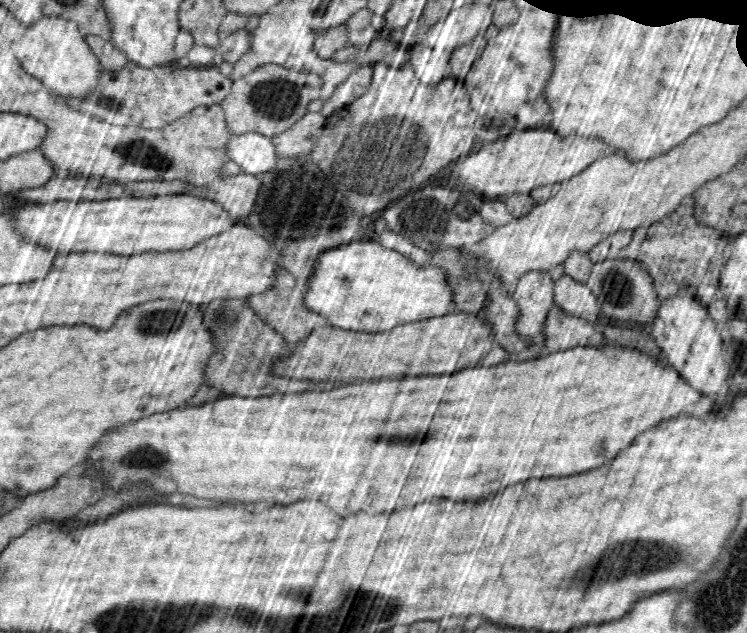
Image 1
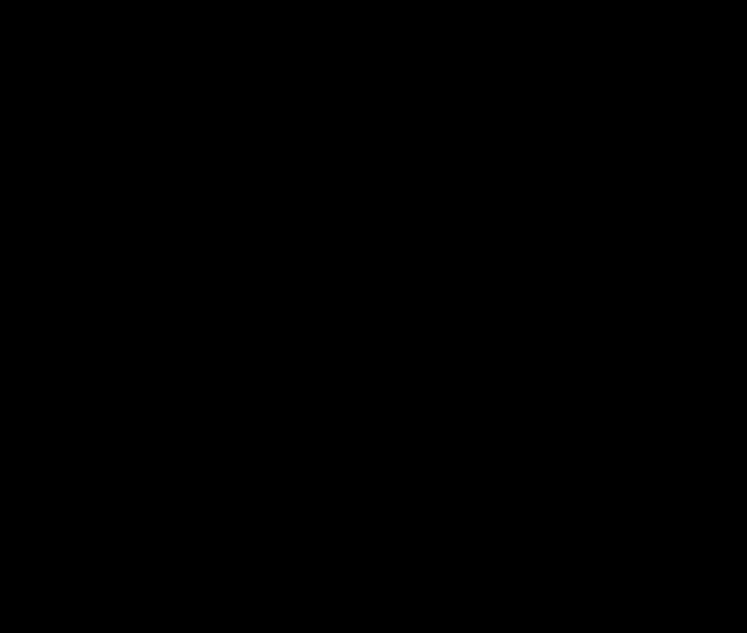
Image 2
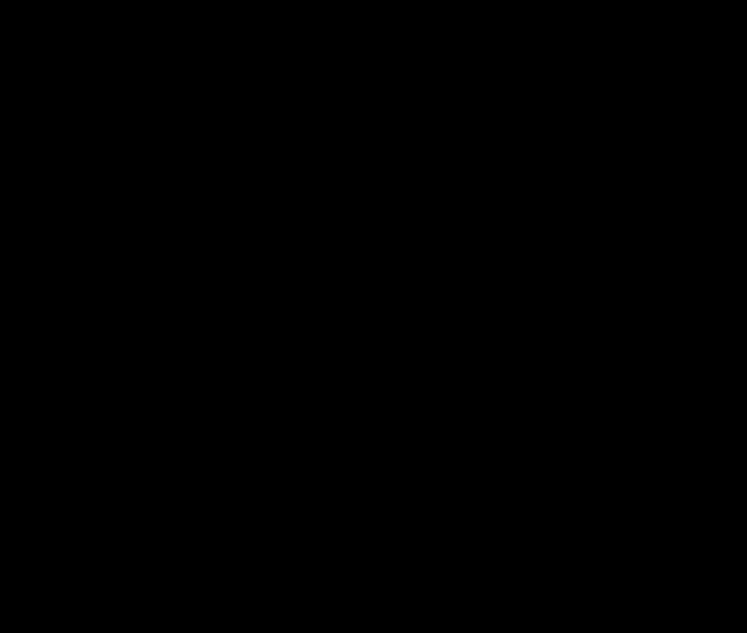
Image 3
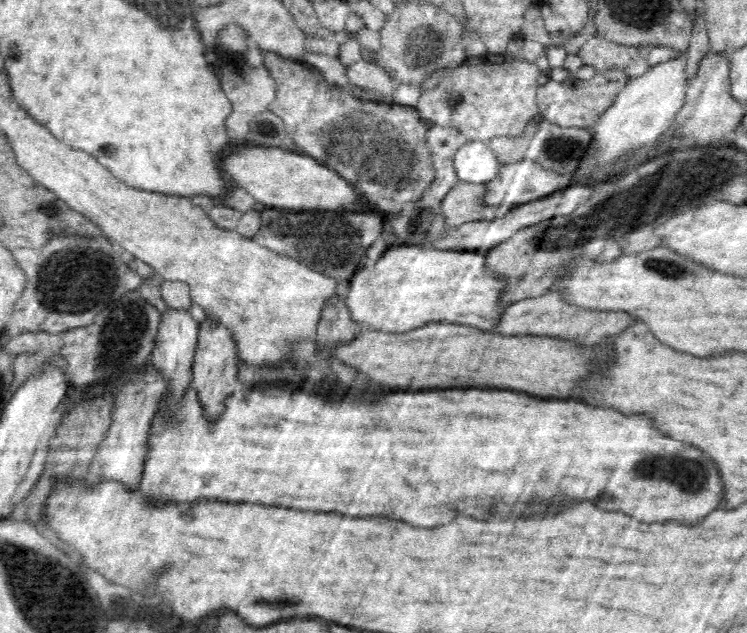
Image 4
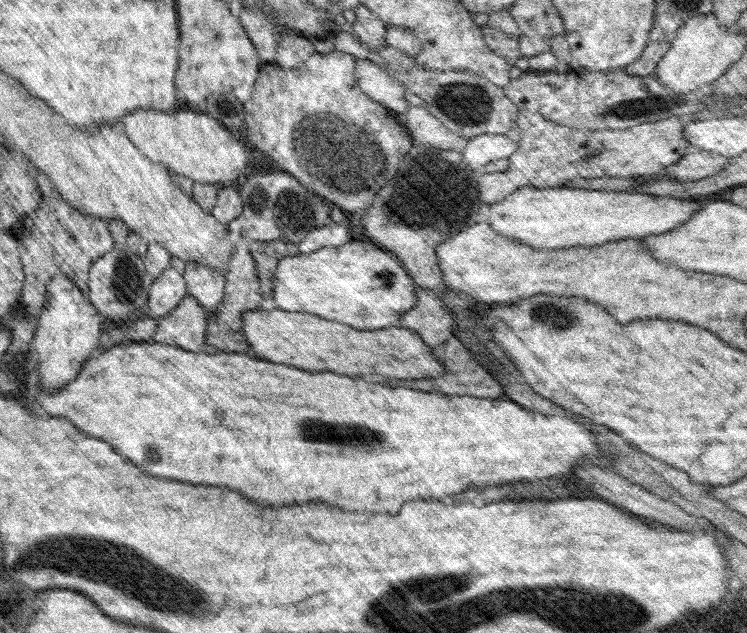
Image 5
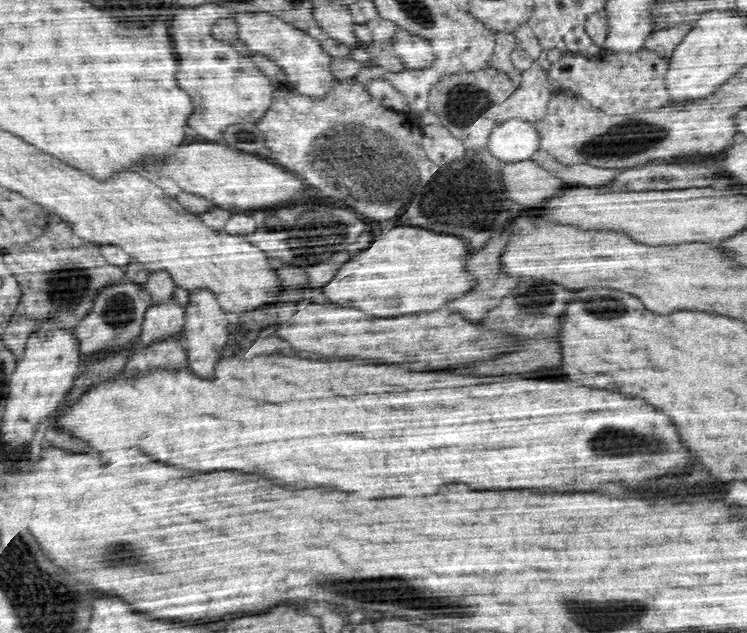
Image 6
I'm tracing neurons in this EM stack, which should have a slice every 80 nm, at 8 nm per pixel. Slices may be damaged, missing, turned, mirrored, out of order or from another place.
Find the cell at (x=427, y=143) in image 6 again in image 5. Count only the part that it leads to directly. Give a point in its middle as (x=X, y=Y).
(x=428, y=131)

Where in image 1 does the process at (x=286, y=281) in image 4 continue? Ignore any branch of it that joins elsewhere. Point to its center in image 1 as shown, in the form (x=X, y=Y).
(x=611, y=196)

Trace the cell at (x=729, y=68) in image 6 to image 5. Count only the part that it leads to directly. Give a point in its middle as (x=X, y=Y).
(x=702, y=53)

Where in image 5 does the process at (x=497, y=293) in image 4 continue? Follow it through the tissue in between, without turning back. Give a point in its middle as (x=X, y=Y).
(x=359, y=287)

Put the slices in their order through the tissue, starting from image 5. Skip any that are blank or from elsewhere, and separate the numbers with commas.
5, 1, 6, 4

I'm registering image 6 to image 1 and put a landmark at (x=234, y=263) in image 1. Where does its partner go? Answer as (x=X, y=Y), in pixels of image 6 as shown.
(x=527, y=247)

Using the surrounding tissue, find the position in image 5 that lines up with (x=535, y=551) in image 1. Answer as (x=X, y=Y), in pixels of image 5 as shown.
(x=215, y=568)

